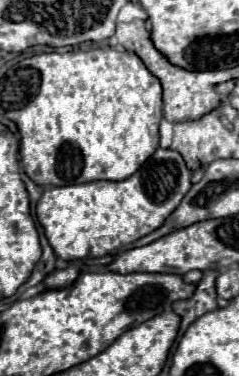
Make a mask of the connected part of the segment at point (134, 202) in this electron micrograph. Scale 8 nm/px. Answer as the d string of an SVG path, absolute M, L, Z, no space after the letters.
M157 148L157 152L123 182L87 182L75 186L47 188L37 202L37 220L61 260L101 258L135 240L151 234L169 218L189 190L191 172L175 150Z

